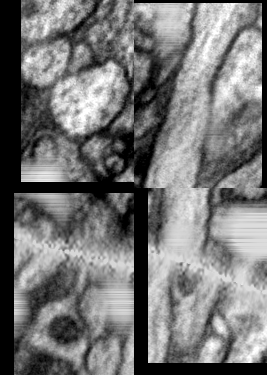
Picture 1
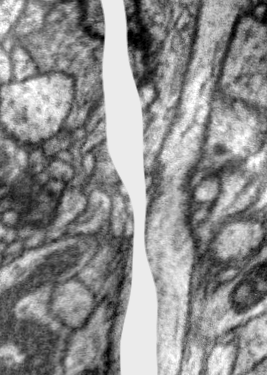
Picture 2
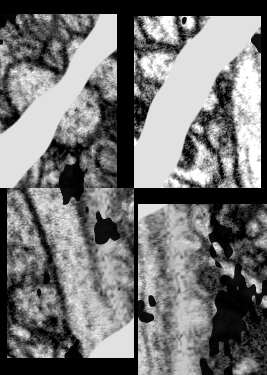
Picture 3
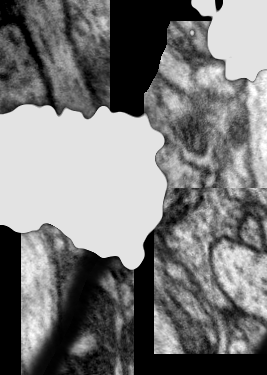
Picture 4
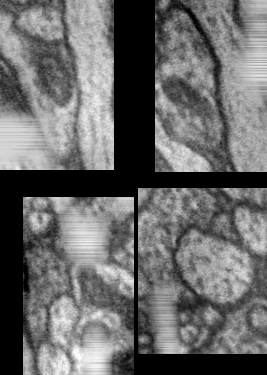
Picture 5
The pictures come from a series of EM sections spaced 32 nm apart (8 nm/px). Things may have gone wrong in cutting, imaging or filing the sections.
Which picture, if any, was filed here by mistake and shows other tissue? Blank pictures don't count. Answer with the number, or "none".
none

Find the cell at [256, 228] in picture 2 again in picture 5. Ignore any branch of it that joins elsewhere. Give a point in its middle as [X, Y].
[46, 22]

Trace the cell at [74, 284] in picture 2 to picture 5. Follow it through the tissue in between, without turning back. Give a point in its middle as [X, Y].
[62, 317]

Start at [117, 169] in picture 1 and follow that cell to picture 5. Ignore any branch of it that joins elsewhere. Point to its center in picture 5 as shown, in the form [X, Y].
[187, 333]

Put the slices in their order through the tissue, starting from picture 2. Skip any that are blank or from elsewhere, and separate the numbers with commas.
2, 3, 4, 1, 5

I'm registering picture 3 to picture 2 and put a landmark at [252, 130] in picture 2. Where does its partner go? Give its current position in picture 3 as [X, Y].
[20, 302]

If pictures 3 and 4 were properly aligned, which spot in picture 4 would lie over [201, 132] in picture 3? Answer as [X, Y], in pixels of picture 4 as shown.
[215, 121]

